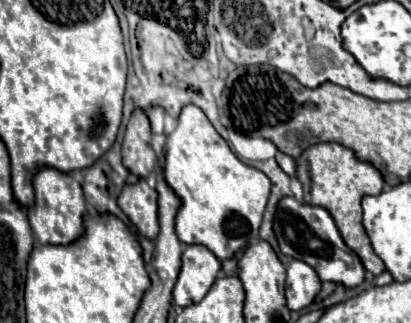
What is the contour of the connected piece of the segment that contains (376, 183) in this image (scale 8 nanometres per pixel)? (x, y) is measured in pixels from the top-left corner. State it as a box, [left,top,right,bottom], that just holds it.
[296,144,386,276]

